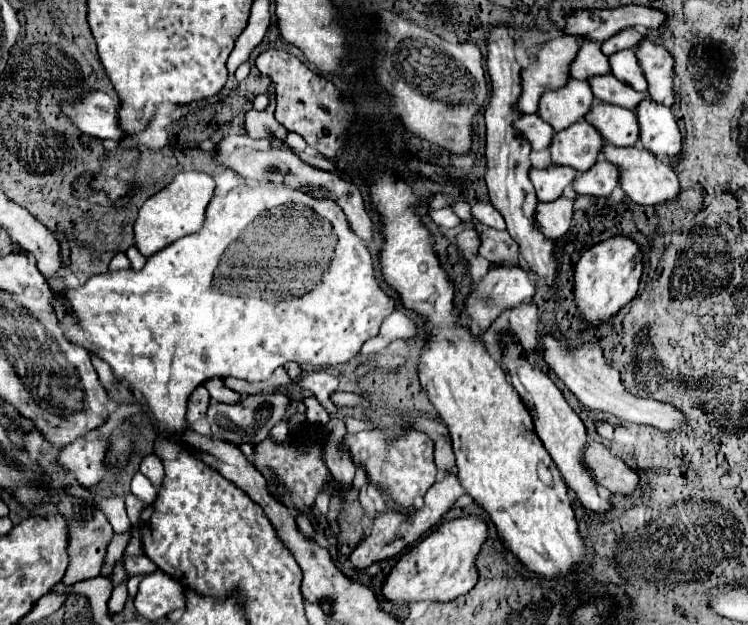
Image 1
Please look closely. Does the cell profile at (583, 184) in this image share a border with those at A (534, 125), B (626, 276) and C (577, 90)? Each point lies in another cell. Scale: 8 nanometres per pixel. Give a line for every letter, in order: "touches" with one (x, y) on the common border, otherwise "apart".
A: apart
B: apart
C: apart

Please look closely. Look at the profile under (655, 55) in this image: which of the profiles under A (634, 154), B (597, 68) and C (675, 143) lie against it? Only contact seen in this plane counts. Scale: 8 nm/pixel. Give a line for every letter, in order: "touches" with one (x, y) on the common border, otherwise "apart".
A: apart
B: apart
C: touches (659, 102)

